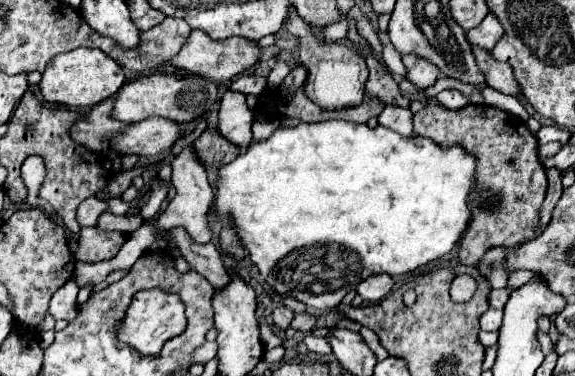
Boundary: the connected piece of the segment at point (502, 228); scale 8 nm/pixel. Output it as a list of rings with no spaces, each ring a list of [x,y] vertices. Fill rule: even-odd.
[[[430,100],[424,110],[414,114],[414,132],[434,140],[440,148],[462,146],[476,158],[476,188],[468,194],[470,222],[460,238],[458,250],[462,264],[476,266],[476,260],[480,260],[488,248],[514,248],[532,236],[548,182],[546,170],[538,160],[538,140],[518,116],[488,104],[444,110],[436,100]]]

